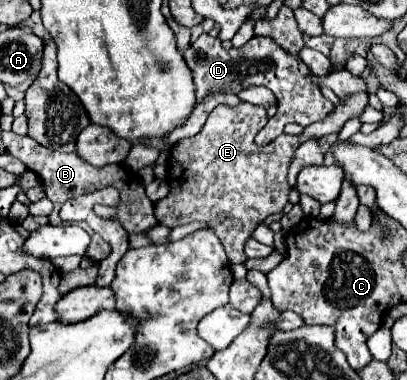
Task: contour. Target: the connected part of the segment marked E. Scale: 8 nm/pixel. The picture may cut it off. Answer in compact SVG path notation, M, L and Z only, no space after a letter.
M355 94L349 96L349 100L343 100L339 106L335 106L335 114L331 118L319 120L311 126L307 126L303 130L303 134L299 136L287 136L281 134L271 143L265 146L255 144L255 134L267 124L267 111L261 106L251 105L247 102L241 102L236 107L230 107L220 104L209 114L203 130L189 138L189 140L181 140L177 142L171 152L169 152L169 172L167 172L167 184L169 184L169 194L161 200L155 202L155 216L157 222L169 228L175 228L179 224L191 224L191 222L205 222L209 226L209 230L213 230L217 234L217 238L221 240L227 258L231 264L243 264L247 260L247 256L243 254L243 246L247 242L247 238L251 238L253 230L269 216L275 212L281 212L283 206L287 204L287 194L289 194L289 184L287 184L287 166L289 160L293 156L293 150L309 140L309 138L319 138L331 132L339 132L343 128L343 124L349 118L355 118L357 114L363 112L367 104L367 94Z

